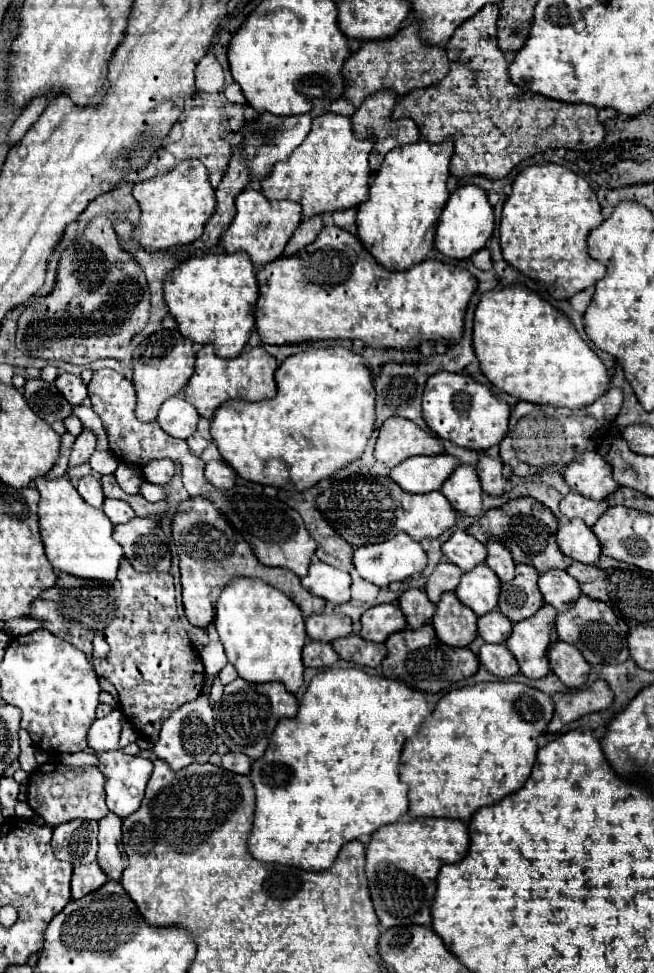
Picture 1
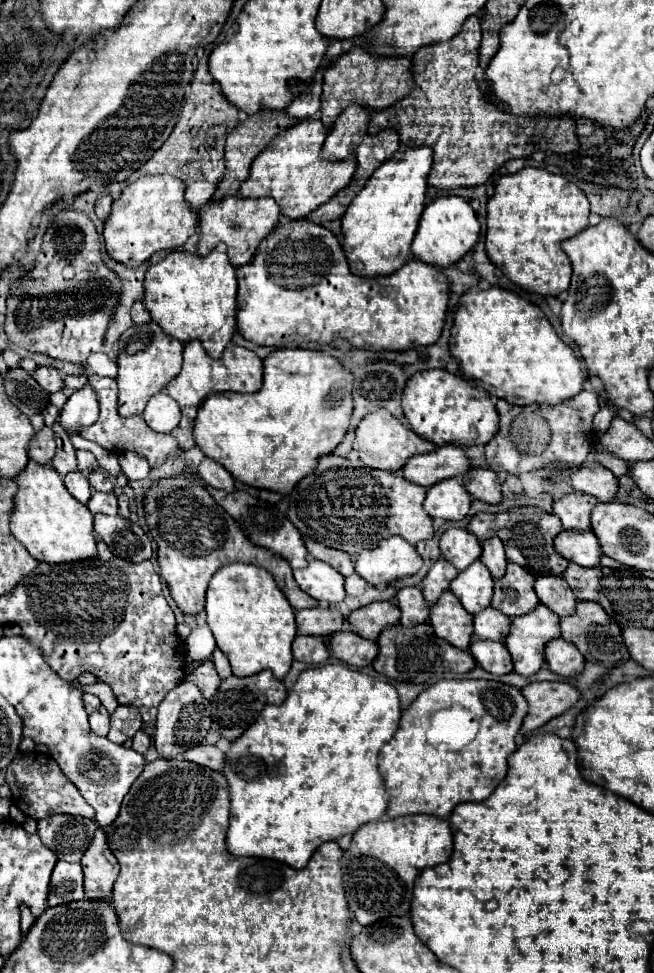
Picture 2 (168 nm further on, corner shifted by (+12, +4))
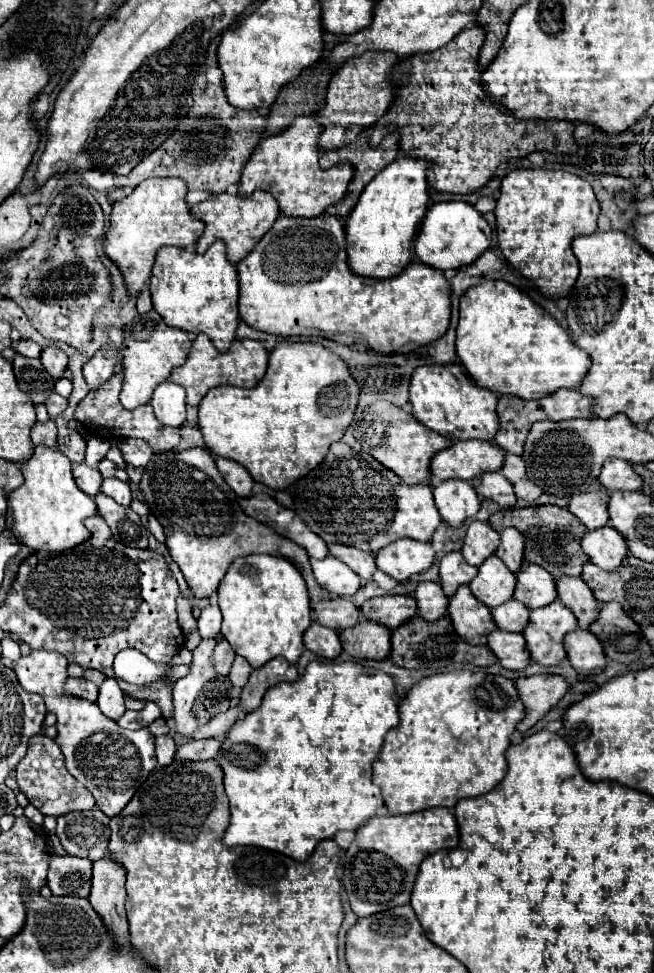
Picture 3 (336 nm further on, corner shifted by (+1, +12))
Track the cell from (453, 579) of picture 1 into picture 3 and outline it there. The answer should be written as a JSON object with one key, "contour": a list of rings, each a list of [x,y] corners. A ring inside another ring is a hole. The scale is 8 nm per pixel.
{"contour":[[[449,552],[443,556],[441,560],[441,586],[445,590],[445,594],[451,598],[459,586],[469,584],[477,574],[477,568],[467,564],[461,552]]]}

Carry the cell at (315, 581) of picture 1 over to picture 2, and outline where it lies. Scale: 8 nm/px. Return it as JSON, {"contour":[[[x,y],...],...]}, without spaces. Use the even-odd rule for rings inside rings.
{"contour":[[[310,558],[306,568],[294,570],[294,580],[308,596],[328,604],[338,604],[346,596],[344,576],[330,564],[314,558]]]}

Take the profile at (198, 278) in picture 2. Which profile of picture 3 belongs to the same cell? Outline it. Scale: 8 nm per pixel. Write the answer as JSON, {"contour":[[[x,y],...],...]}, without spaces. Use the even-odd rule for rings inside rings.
{"contour":[[[221,240],[211,244],[205,254],[181,250],[175,246],[159,248],[155,254],[149,290],[153,308],[159,312],[167,326],[193,334],[203,332],[211,338],[219,352],[227,352],[235,340],[235,330],[239,324],[239,278],[237,268],[227,260],[225,244]]]}

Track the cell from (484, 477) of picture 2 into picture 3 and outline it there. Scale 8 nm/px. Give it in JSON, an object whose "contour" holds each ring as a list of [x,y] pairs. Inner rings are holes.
{"contour":[[[487,472],[483,476],[477,476],[475,480],[471,480],[471,486],[475,488],[475,492],[503,508],[513,508],[515,506],[515,492],[511,482],[501,474],[501,472]]]}

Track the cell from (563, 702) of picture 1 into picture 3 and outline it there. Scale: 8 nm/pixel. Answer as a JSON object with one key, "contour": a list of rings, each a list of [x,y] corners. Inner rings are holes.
{"contour":[[[529,676],[515,680],[517,694],[525,706],[525,718],[517,724],[519,732],[533,728],[569,690],[563,676]]]}

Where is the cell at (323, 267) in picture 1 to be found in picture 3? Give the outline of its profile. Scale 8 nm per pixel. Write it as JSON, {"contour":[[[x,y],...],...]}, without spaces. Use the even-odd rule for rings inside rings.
{"contour":[[[331,212],[315,218],[289,218],[279,214],[273,228],[255,244],[249,256],[237,264],[237,272],[241,320],[255,330],[275,336],[321,336],[343,344],[343,334],[357,334],[367,348],[379,354],[391,354],[413,352],[419,346],[431,344],[449,328],[451,288],[441,270],[415,260],[399,276],[387,280],[353,274],[347,266],[345,230]]]}

